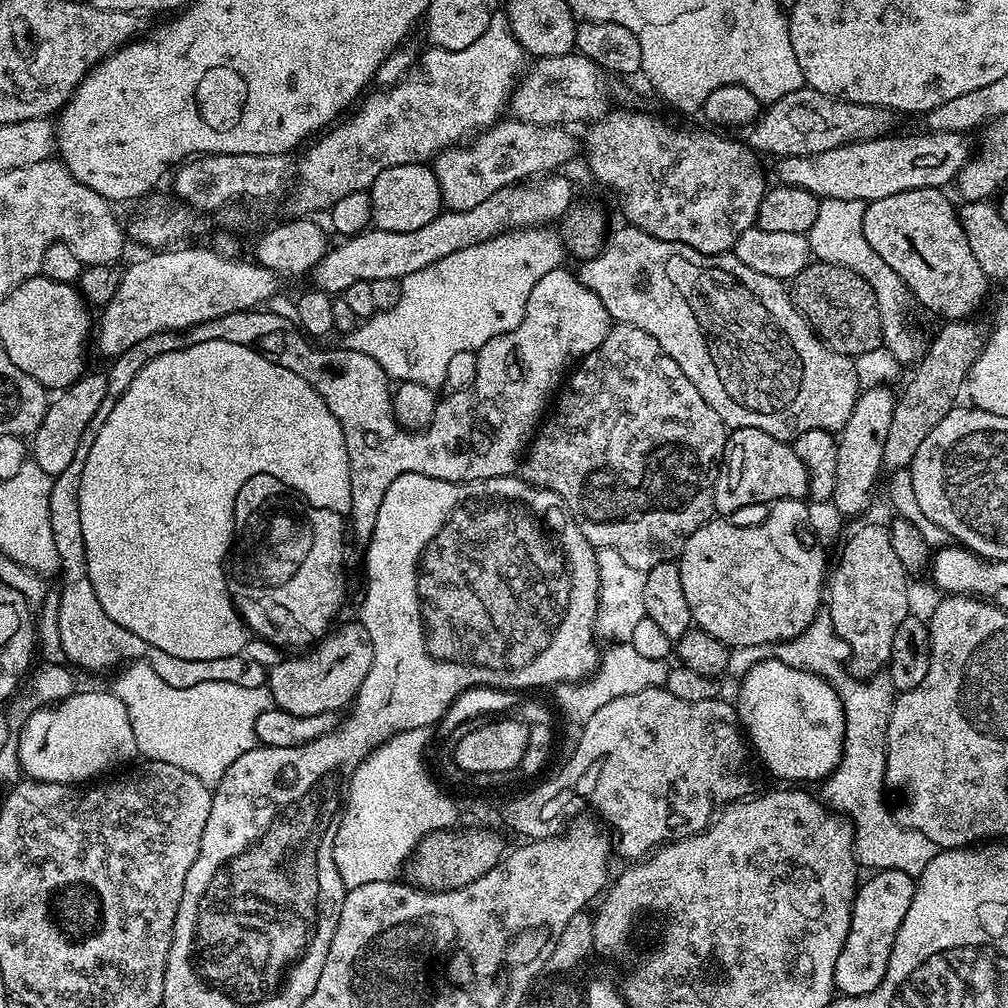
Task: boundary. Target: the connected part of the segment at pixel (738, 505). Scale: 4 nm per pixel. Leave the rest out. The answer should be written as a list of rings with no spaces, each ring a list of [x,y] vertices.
[[[753,428],[729,431],[712,489],[712,502],[717,513],[732,514],[728,512],[740,512],[755,504],[768,506],[778,500],[804,500],[807,496],[808,471],[789,441]]]

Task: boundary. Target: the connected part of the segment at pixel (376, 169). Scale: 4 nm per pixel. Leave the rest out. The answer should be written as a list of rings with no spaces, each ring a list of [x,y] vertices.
[[[496,15],[496,17],[494,17],[490,22],[490,26],[486,30],[486,34],[482,34],[482,38],[478,38],[478,42],[473,42],[471,46],[466,46],[466,50],[446,50],[445,48],[437,48],[435,46],[429,47],[429,49],[429,52],[426,53],[421,60],[419,57],[418,72],[420,68],[420,76],[413,75],[411,78],[405,78],[401,80],[400,83],[391,85],[391,87],[389,87],[387,90],[376,90],[380,92],[374,93],[368,101],[365,99],[363,103],[361,103],[359,107],[357,107],[355,111],[351,113],[353,116],[350,117],[345,124],[337,123],[335,127],[333,127],[331,130],[325,131],[323,135],[319,137],[319,139],[317,139],[315,142],[312,142],[317,142],[317,144],[309,143],[307,145],[307,148],[309,147],[308,153],[301,158],[300,165],[298,165],[297,168],[295,165],[294,168],[294,180],[297,180],[297,184],[296,193],[294,193],[292,196],[292,208],[294,211],[296,211],[293,213],[316,214],[312,212],[318,211],[319,208],[324,208],[324,210],[331,209],[332,204],[334,202],[338,202],[338,198],[342,198],[346,194],[368,192],[372,187],[374,178],[378,178],[378,174],[382,174],[382,170],[386,170],[390,166],[398,166],[399,164],[423,164],[431,161],[438,155],[439,152],[443,152],[445,148],[459,145],[461,142],[475,137],[477,134],[483,132],[485,128],[491,128],[493,124],[495,124],[501,119],[501,117],[505,115],[506,101],[509,99],[512,89],[516,87],[518,77],[525,71],[526,68],[526,63],[524,64],[524,60],[526,61],[525,50],[523,46],[521,46],[521,44],[514,38],[512,31],[510,31],[508,28],[507,15]]]

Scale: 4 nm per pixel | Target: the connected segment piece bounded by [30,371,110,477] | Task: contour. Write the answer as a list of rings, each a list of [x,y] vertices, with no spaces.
[[[89,371],[68,388],[59,389],[49,399],[48,409],[30,436],[30,460],[37,463],[49,476],[62,474],[70,461],[74,459],[74,450],[82,447],[86,433],[91,429],[94,421],[99,417],[109,395],[110,384],[100,372]]]

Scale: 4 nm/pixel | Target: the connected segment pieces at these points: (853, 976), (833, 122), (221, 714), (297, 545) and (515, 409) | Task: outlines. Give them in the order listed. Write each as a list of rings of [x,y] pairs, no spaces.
[[[882,868],[869,876],[872,877],[865,884],[863,881],[857,887],[856,898],[852,902],[850,930],[842,946],[842,954],[838,954],[838,962],[834,966],[835,991],[842,996],[870,994],[870,990],[882,982],[898,926],[902,926],[902,918],[906,918],[906,910],[910,910],[910,902],[914,902],[916,880],[910,874]]]
[[[807,86],[771,101],[761,111],[756,123],[746,129],[746,143],[753,152],[775,158],[813,156],[838,146],[853,144],[855,140],[876,140],[893,131],[894,113],[890,108],[873,104],[850,104],[837,96],[827,96]]]
[[[145,660],[131,661],[116,674],[110,690],[126,706],[126,714],[130,714],[136,750],[144,760],[182,766],[182,770],[190,770],[202,783],[215,786],[242,754],[257,747],[256,719],[270,707],[267,687],[198,682],[198,686],[179,688],[166,683]]]
[[[254,474],[244,483],[242,490],[238,490],[238,498],[234,502],[232,547],[228,549],[224,562],[224,580],[228,583],[228,597],[233,600],[236,592],[248,590],[248,594],[254,594],[254,604],[276,604],[276,600],[282,600],[280,592],[284,592],[284,588],[290,586],[290,578],[296,576],[302,564],[306,562],[314,544],[312,540],[346,540],[345,517],[339,512],[314,506],[300,493],[290,491],[288,485],[279,478]]]
[[[561,266],[550,270],[550,274],[542,274],[542,278],[538,278],[534,290],[530,290],[528,295],[526,314],[522,322],[518,322],[518,326],[514,326],[514,330],[510,330],[508,335],[490,338],[490,342],[481,346],[474,356],[476,377],[473,378],[472,385],[450,393],[445,400],[443,397],[436,405],[434,418],[423,430],[409,430],[396,423],[392,413],[393,389],[390,387],[390,377],[378,366],[378,362],[374,362],[374,358],[355,352],[353,348],[347,346],[328,348],[323,352],[322,349],[312,345],[315,343],[305,333],[299,331],[289,317],[288,321],[286,317],[279,316],[276,312],[253,310],[226,314],[222,318],[214,318],[210,322],[202,322],[187,329],[186,340],[190,344],[221,340],[252,348],[256,352],[264,353],[268,359],[286,366],[286,370],[294,370],[298,378],[310,382],[310,386],[318,390],[318,394],[330,408],[330,414],[338,418],[342,426],[342,434],[346,438],[346,454],[350,458],[350,502],[352,503],[350,528],[351,531],[352,528],[356,531],[360,542],[367,542],[372,537],[378,506],[390,482],[394,482],[394,478],[402,474],[407,472],[426,474],[446,482],[462,484],[470,480],[510,476],[517,471],[526,449],[531,445],[532,438],[542,423],[542,417],[550,401],[561,387],[562,377],[569,371],[570,366],[583,360],[594,350],[598,350],[598,346],[602,346],[606,334],[614,323],[606,306],[602,306],[602,298],[598,298],[594,290],[590,290],[581,282],[579,275],[573,271],[567,272],[566,269],[567,267]]]

